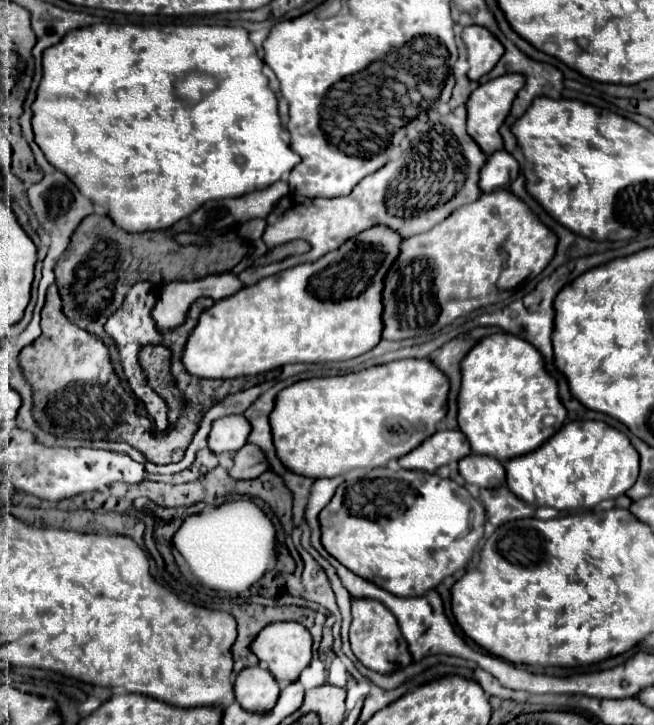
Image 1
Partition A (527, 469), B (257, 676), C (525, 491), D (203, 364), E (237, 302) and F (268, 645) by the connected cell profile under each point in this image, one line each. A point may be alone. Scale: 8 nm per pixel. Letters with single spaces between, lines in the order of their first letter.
A C
B
D E
F

